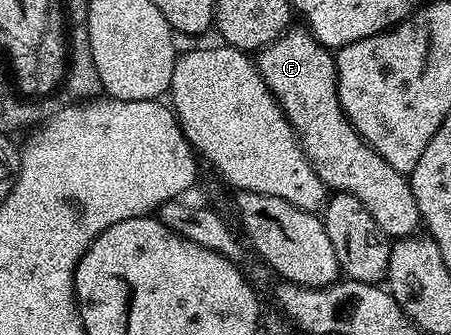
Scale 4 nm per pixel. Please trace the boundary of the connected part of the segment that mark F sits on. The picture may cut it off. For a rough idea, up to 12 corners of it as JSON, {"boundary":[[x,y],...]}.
{"boundary":[[289,29],[254,62],[325,188],[417,234],[409,176],[352,128],[335,54]]}

